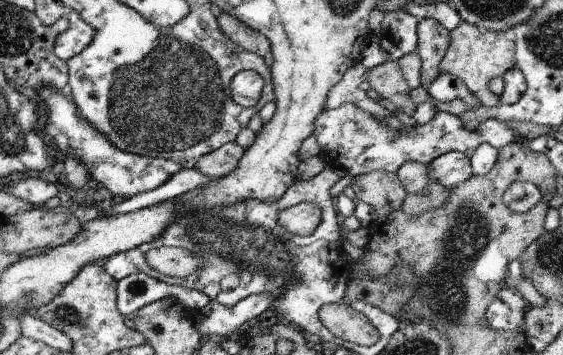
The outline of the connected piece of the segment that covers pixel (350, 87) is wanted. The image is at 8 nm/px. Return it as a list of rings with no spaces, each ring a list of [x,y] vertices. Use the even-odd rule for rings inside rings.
[[[355,63],[343,76],[343,79],[333,86],[327,94],[325,109],[337,109],[345,104],[353,104],[360,110],[377,115],[382,112],[379,103],[372,101],[359,86],[367,81],[366,67],[362,63]]]

